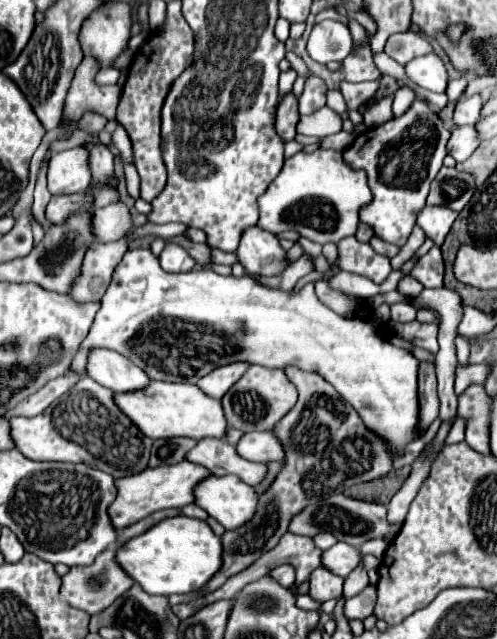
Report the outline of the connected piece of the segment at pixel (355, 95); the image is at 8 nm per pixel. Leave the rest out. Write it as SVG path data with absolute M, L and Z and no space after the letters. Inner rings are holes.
M378 80L376 82L360 82L360 84L342 82L340 92L344 94L344 100L348 106L348 110L344 112L344 118L348 118L350 110L358 110L362 104L366 104L374 96L376 90L378 90Z

